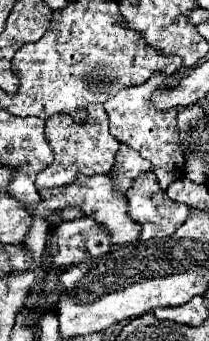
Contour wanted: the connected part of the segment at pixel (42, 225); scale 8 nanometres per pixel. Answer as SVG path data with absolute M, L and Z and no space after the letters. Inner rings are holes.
M37 219L33 223L33 229L29 229L25 245L29 245L29 249L33 249L33 257L41 257L41 249L45 249L45 237L47 237L47 223Z

